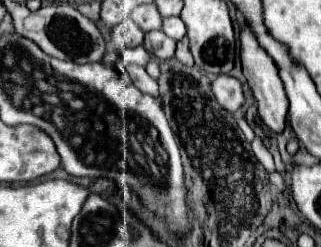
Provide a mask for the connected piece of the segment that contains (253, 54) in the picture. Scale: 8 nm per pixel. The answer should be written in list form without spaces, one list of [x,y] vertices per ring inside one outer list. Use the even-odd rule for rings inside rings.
[[[246,23],[240,29],[240,59],[242,59],[242,73],[256,97],[258,113],[260,113],[262,121],[274,133],[282,133],[282,129],[286,125],[286,113],[288,113],[288,97],[284,91],[284,83],[278,75],[278,67],[276,67],[274,59],[268,53],[264,53],[260,43],[256,43],[256,35],[252,35],[252,29]]]

